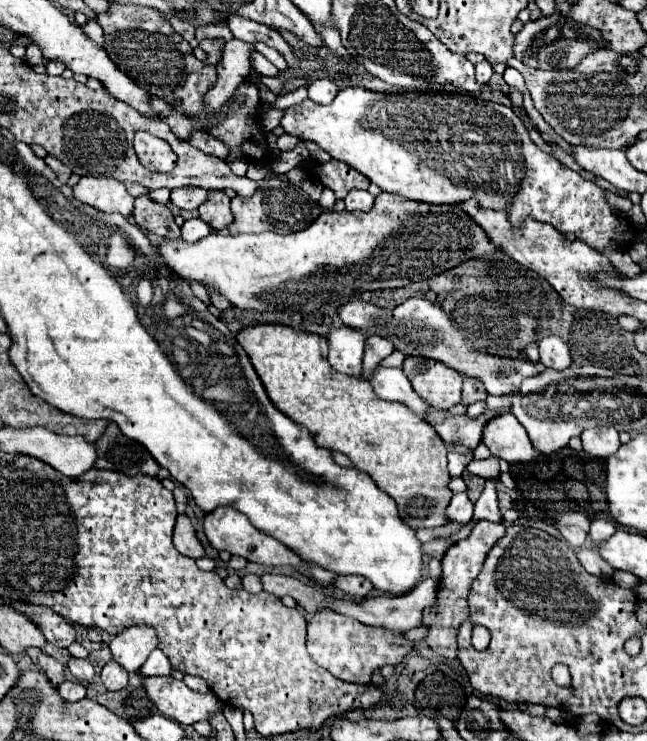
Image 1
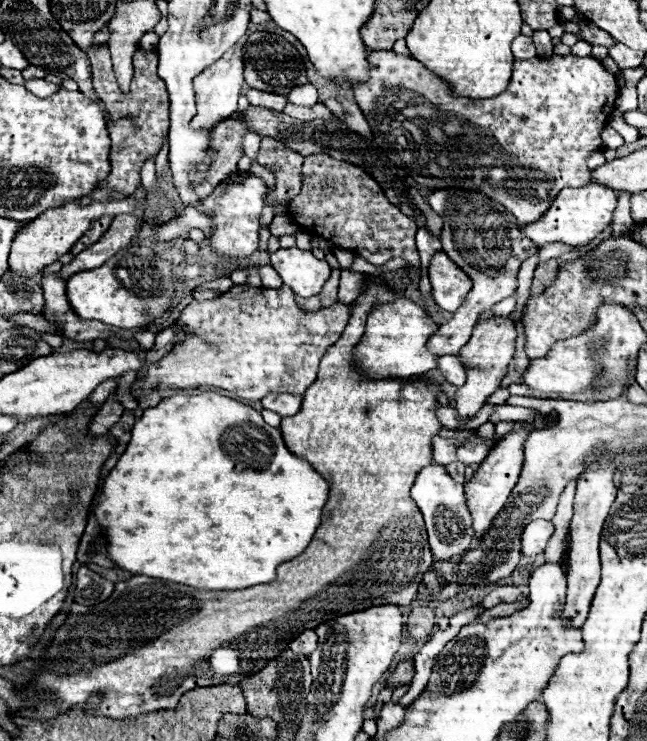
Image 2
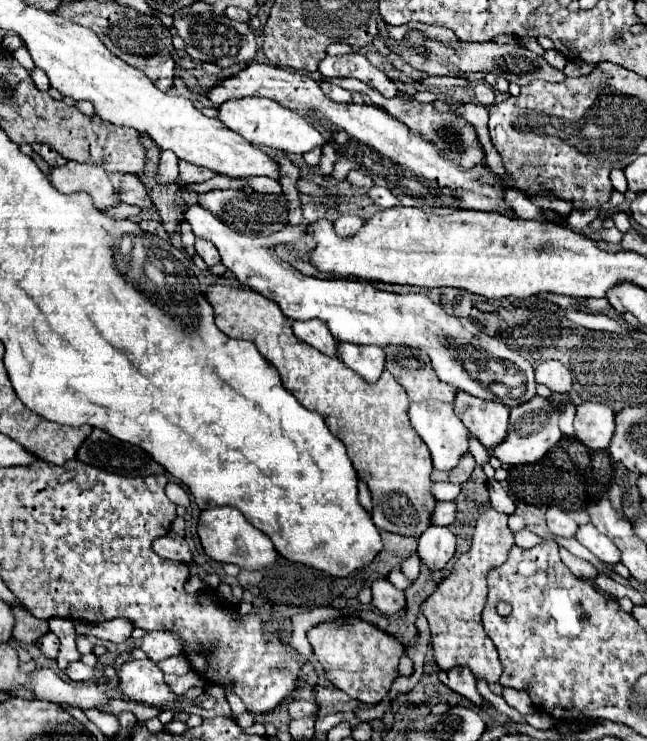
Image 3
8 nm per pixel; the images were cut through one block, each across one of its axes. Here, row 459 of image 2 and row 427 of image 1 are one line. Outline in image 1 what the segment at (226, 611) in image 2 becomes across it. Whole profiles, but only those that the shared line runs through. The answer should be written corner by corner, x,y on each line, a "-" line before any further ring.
266,324
246,328
236,336
236,340
250,356
272,404
290,420
308,428
320,448
346,454
354,468
366,472
380,490
388,492
396,500
398,514
410,528
434,528
450,522
446,518
446,508
452,498
452,490
448,488
450,474
446,470
446,446
428,422
416,418
404,404
378,398
364,378
352,378
336,372
328,364
328,340
324,336

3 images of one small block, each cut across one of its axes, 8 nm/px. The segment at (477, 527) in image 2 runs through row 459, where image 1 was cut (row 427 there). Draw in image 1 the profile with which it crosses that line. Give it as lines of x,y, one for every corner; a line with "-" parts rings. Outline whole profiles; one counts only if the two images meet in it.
510,412
486,424
482,442
496,458
504,458
512,464
526,464
538,458
538,450
532,446
524,426

